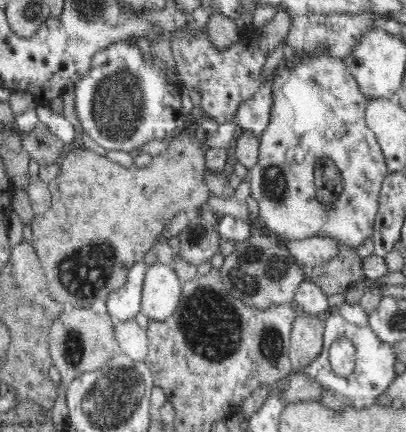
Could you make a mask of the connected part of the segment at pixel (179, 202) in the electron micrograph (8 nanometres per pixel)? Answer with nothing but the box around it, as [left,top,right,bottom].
[33,131,222,307]

